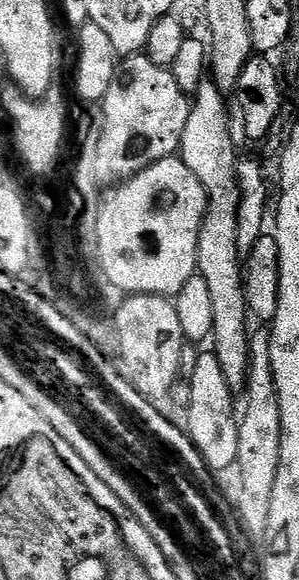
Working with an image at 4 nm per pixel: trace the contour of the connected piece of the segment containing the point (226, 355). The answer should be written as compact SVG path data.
M204 80L199 83L196 90L196 98L191 99L188 119L186 120L186 132L182 132L180 141L179 157L198 176L202 188L206 188L208 197L208 207L204 223L198 236L198 275L206 280L206 285L210 288L211 307L214 308L213 330L210 337L214 347L214 353L218 356L218 362L222 364L222 372L226 375L226 382L234 392L240 392L247 387L248 372L251 364L251 348L249 346L250 315L246 296L244 295L244 276L242 273L242 261L238 256L238 204L240 203L240 185L236 175L236 142L232 139L232 126L228 123L228 106L226 96L216 87L216 83L211 80Z

